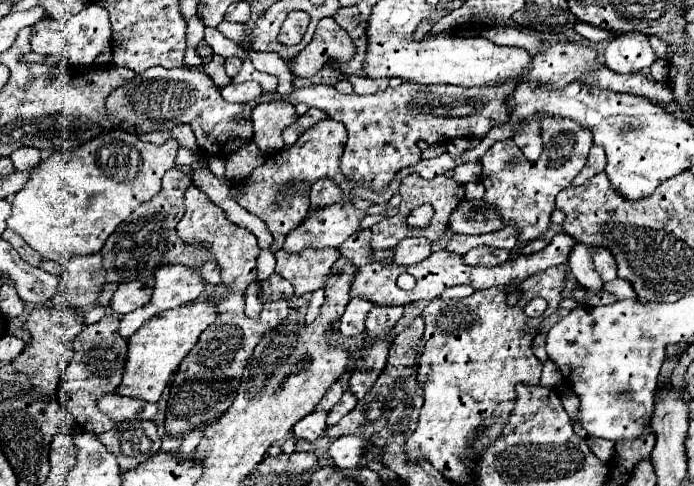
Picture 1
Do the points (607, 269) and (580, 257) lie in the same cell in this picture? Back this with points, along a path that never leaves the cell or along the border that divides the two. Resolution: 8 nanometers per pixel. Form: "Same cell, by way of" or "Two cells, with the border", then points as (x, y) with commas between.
Two cells, with the border (592, 247), (592, 261), (594, 262), (596, 271), (600, 274), (601, 280), (603, 282)

